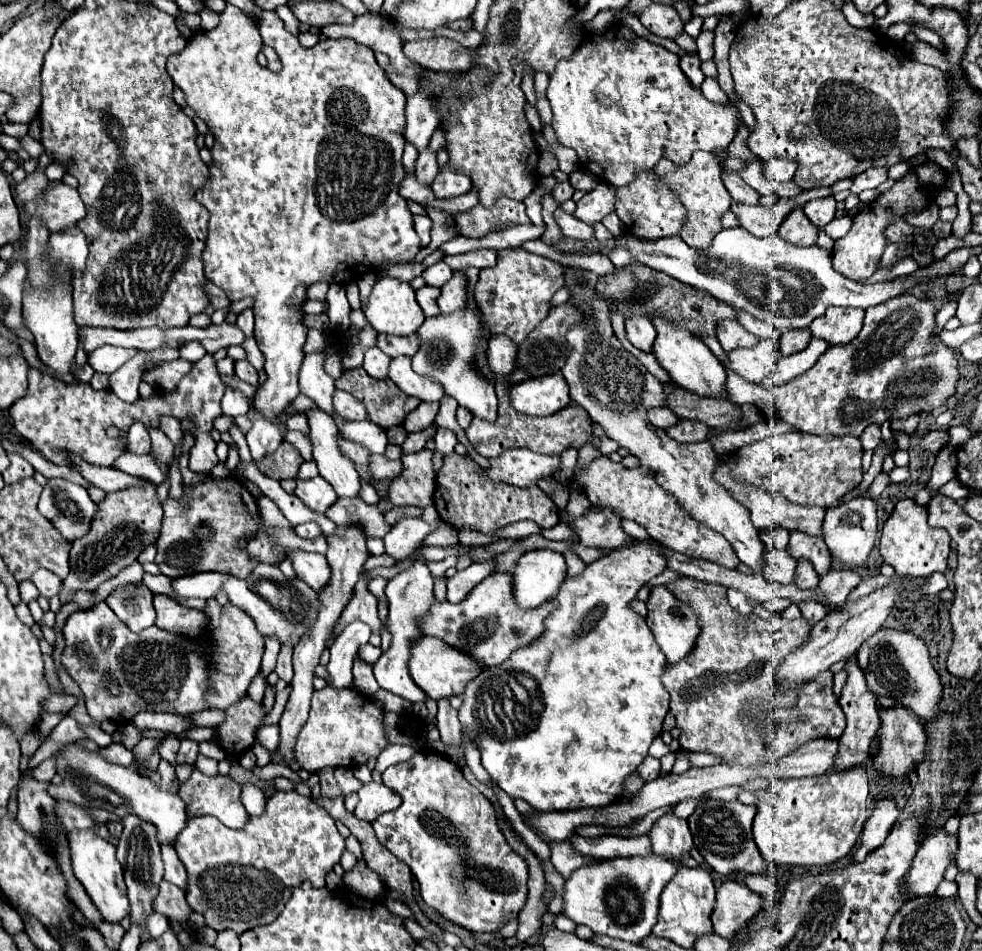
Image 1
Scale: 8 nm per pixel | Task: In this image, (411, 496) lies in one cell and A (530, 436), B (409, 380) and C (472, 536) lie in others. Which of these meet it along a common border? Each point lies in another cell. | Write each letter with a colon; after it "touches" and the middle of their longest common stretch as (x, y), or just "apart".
A: apart
B: apart
C: apart

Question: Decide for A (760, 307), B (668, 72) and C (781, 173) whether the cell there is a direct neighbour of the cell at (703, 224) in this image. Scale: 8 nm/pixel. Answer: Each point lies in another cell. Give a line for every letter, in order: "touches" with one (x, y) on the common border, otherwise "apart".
A: touches (697, 248)
B: touches (682, 163)
C: apart

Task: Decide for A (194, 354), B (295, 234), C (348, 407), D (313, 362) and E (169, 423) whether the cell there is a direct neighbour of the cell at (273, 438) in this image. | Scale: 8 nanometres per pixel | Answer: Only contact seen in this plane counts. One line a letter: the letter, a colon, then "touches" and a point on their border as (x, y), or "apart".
A: apart
B: touches (269, 417)
C: apart
D: apart
E: apart

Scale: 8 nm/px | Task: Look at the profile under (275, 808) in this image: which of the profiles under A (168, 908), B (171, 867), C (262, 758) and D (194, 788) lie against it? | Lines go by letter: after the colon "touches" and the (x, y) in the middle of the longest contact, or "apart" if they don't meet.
A: touches (188, 902)
B: touches (182, 864)
C: apart
D: touches (220, 820)

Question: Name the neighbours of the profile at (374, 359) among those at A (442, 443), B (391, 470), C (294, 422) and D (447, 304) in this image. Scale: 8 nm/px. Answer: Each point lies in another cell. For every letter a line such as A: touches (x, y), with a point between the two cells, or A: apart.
A: apart
B: apart
C: apart
D: apart

